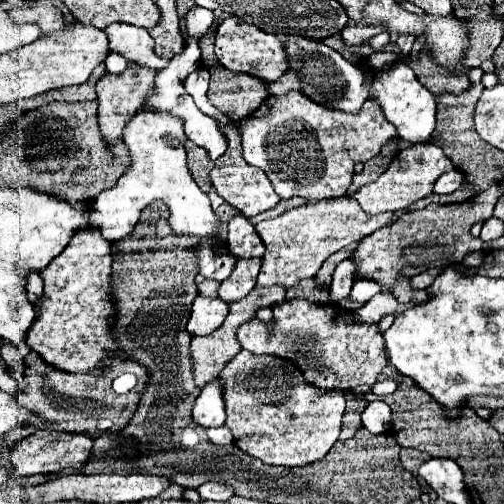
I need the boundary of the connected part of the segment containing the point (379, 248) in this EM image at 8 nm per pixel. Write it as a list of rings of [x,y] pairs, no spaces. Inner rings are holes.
[[[498,185],[470,197],[464,203],[454,205],[428,205],[422,211],[412,211],[402,215],[396,223],[382,227],[360,241],[352,259],[356,261],[358,275],[356,279],[372,279],[382,285],[382,291],[390,291],[394,279],[398,275],[414,277],[432,267],[448,267],[454,263],[462,263],[468,253],[482,249],[482,239],[474,239],[470,229],[474,223],[492,217],[494,205],[502,195]]]

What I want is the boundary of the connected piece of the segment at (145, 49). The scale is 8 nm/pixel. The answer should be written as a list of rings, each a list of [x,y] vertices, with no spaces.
[[[114,23],[106,29],[106,35],[110,37],[110,49],[130,63],[152,69],[164,69],[170,63],[168,57],[154,53],[154,39],[142,27]]]

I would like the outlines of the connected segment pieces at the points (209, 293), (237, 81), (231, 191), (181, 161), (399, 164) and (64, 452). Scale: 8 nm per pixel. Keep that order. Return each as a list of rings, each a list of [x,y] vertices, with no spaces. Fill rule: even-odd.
[[[204,279],[204,281],[200,283],[200,295],[202,295],[202,297],[218,297],[218,287],[220,287],[218,281]]]
[[[208,31],[204,37],[200,37],[200,49],[202,49],[202,59],[200,59],[200,67],[210,70],[212,81],[210,81],[208,99],[214,107],[218,107],[222,113],[226,113],[230,119],[242,119],[246,115],[250,115],[254,109],[258,109],[262,105],[262,101],[268,97],[266,91],[266,83],[262,83],[260,79],[254,79],[250,75],[242,75],[228,71],[216,59],[214,55],[214,35],[216,31]],[[218,95],[230,95],[230,97],[218,97]]]
[[[232,121],[232,125],[220,123],[220,127],[222,127],[222,131],[226,131],[228,151],[216,161],[216,165],[214,165],[212,173],[210,173],[210,179],[212,179],[212,185],[214,185],[216,193],[222,195],[226,199],[226,203],[236,207],[244,217],[254,217],[254,215],[258,215],[262,211],[268,211],[274,205],[278,205],[280,197],[272,189],[270,179],[258,167],[248,165],[244,161],[244,157],[242,157],[242,147],[240,147],[240,133],[242,133],[242,129],[240,129],[238,121]]]
[[[138,111],[132,115],[128,125],[122,131],[122,139],[132,153],[132,163],[126,167],[124,175],[112,189],[102,191],[90,209],[90,227],[100,229],[106,241],[120,241],[132,233],[140,221],[140,213],[154,199],[166,201],[170,209],[170,227],[178,235],[200,235],[206,237],[214,253],[226,255],[228,247],[220,237],[220,219],[210,207],[208,195],[194,183],[186,167],[186,133],[180,117],[170,113],[152,113]]]
[[[418,143],[418,145],[412,145],[404,151],[400,151],[394,157],[394,163],[390,165],[390,169],[378,181],[360,187],[350,197],[356,199],[360,203],[360,207],[370,215],[384,213],[384,211],[398,211],[398,209],[412,205],[414,201],[418,201],[422,197],[428,197],[434,189],[436,179],[450,169],[454,169],[454,165],[450,163],[450,159],[444,155],[444,151],[438,145]]]
[[[38,429],[30,437],[16,443],[8,451],[8,457],[22,475],[38,475],[38,473],[46,475],[46,473],[56,473],[60,469],[82,469],[90,461],[90,451],[92,451],[92,441],[86,435],[54,431],[54,429]]]

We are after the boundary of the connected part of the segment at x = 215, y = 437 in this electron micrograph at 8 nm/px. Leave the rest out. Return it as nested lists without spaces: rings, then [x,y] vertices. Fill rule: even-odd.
[[[220,427],[220,429],[208,429],[208,437],[212,443],[216,445],[228,445],[232,443],[232,435],[228,427]]]

